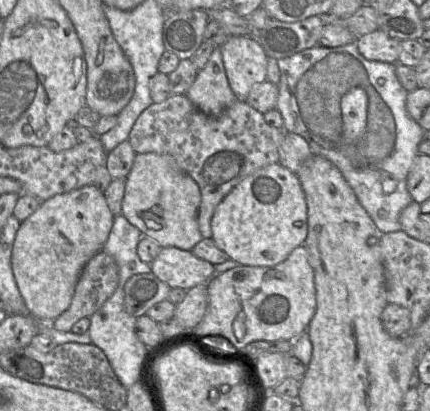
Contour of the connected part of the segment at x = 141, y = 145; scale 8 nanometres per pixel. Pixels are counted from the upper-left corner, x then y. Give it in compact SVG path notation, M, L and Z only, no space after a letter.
M171 95L147 107L137 118L129 134L136 154L157 153L171 157L175 166L198 185L201 202L198 226L203 238L211 238L211 219L217 205L245 177L279 162L279 146L284 131L269 126L262 113L244 99L235 101L221 116L209 116L198 110L189 98Z

